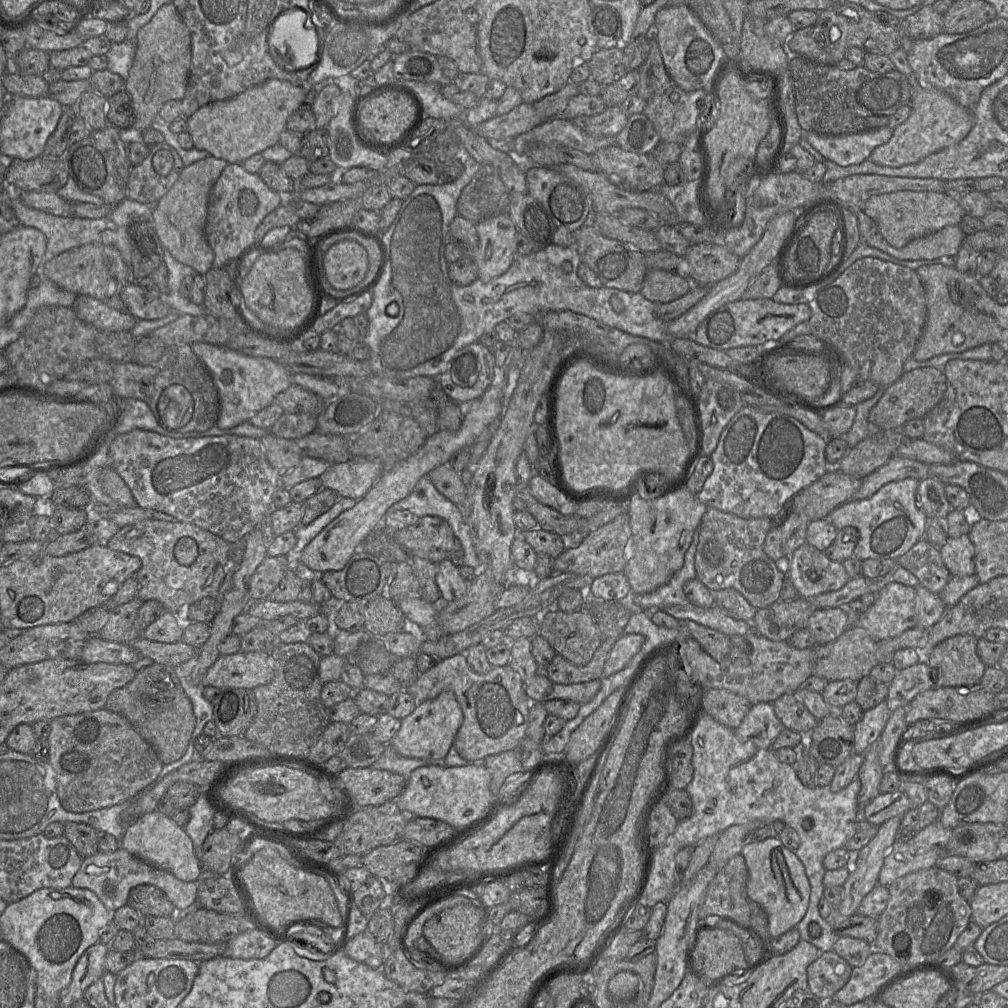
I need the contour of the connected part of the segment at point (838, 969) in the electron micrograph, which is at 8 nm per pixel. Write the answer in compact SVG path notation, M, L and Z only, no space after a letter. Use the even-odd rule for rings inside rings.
M835 951L822 952L807 967L810 992L823 1000L832 1000L832 996L848 982L852 968Z

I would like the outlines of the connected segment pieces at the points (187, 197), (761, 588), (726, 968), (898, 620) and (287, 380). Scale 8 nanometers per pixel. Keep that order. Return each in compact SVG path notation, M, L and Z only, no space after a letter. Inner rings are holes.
M208 156L184 167L177 181L157 202L152 212L162 248L168 249L176 260L202 275L212 268L214 261L214 252L205 236L209 195L228 164L223 159Z
M708 507L699 526L699 542L695 553L696 577L711 591L733 588L756 609L767 608L780 599L785 574L764 552L767 533L772 528L772 518L744 519L734 514Z
M725 928L701 931L692 958L694 973L702 983L745 965L741 940Z
M890 582L876 595L875 602L859 617L851 616L851 626L865 629L876 640L897 637L917 626L915 587Z
M196 341L191 344L193 352L209 370L217 388L220 413L216 426L229 429L249 421L257 412L274 403L280 392L292 384L292 374L277 360L267 357L248 356L226 345Z

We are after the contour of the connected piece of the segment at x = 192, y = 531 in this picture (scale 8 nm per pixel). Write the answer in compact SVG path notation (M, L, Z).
M146 519L132 525L120 527L106 543L113 550L122 551L141 559L142 566L135 574L138 581L137 598L141 602L160 601L166 611L183 615L186 607L195 600L216 596L230 567L230 544L218 535L192 523Z

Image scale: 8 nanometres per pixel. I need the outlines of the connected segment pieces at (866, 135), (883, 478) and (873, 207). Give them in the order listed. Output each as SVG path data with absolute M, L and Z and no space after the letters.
M886 125L875 130L836 136L803 130L801 137L826 159L845 167L867 160L877 146L891 139L892 134L893 130Z
M892 456L883 466L862 479L860 488L850 500L872 497L881 487L906 478L919 481L930 477L930 465L901 456Z
M897 191L871 196L863 206L864 213L875 221L884 239L895 248L937 232L944 227L959 225L966 212L958 198L934 191Z

